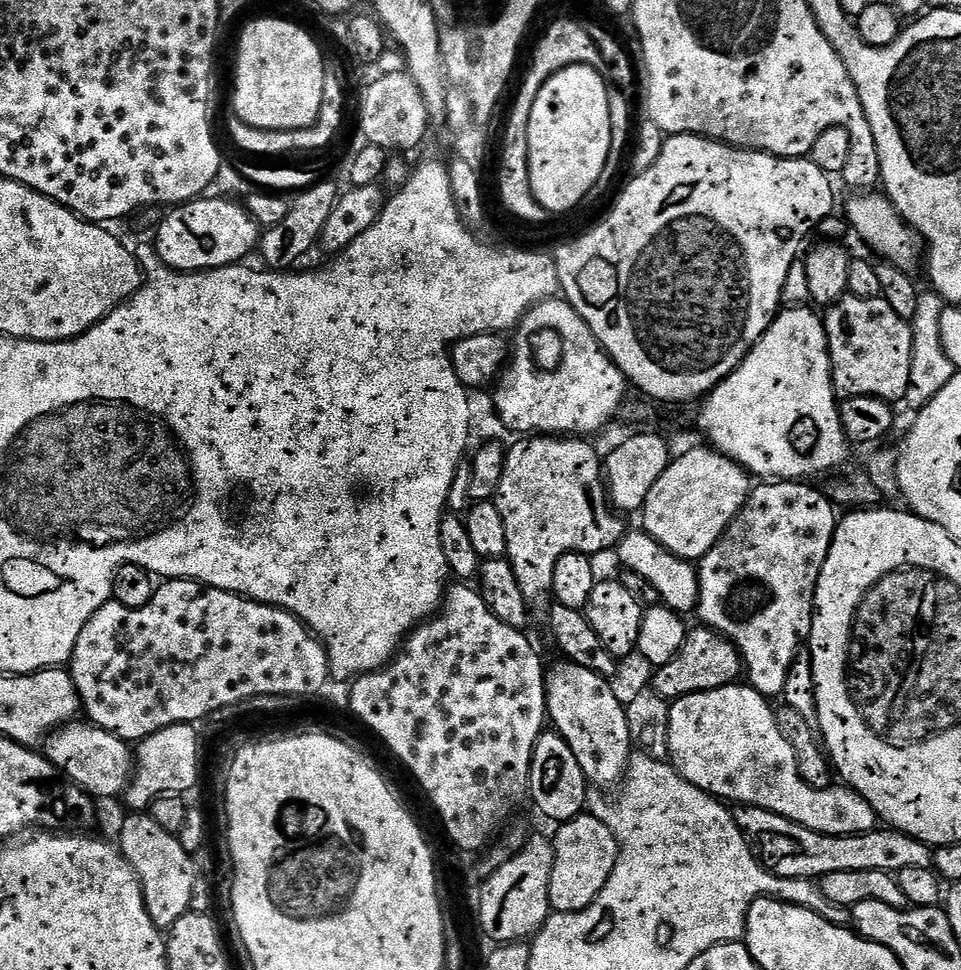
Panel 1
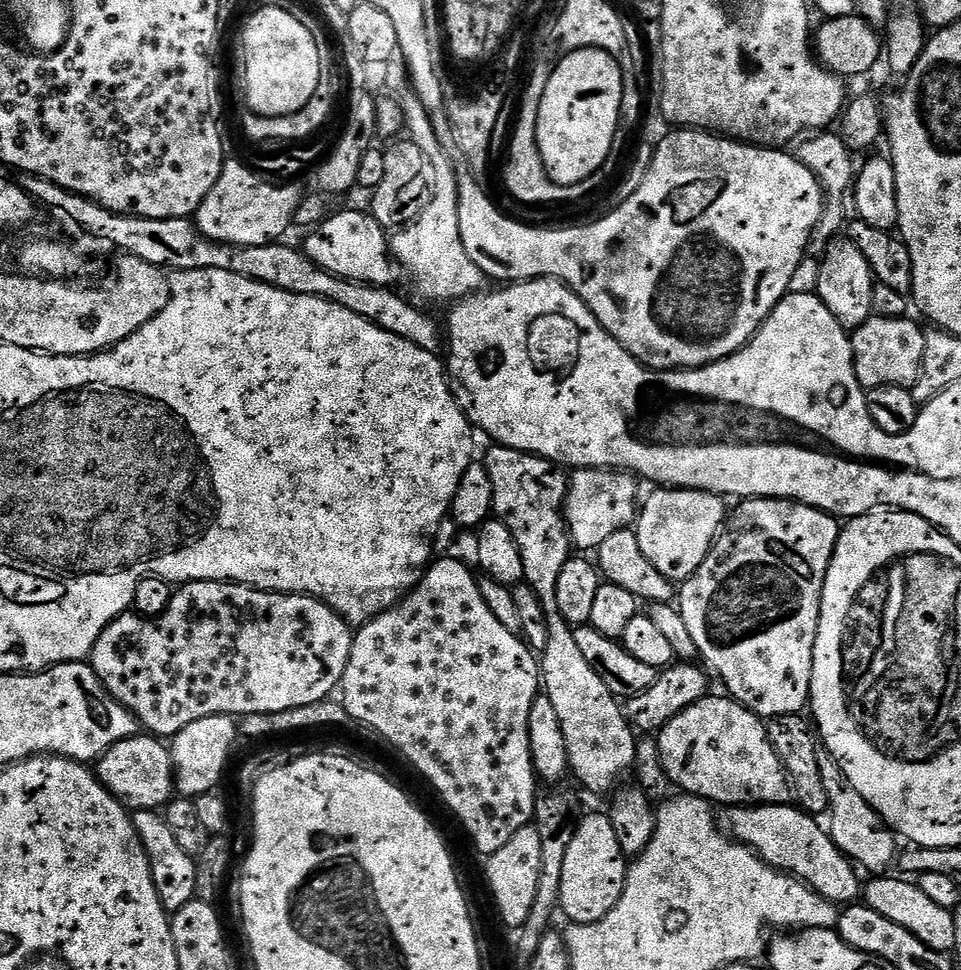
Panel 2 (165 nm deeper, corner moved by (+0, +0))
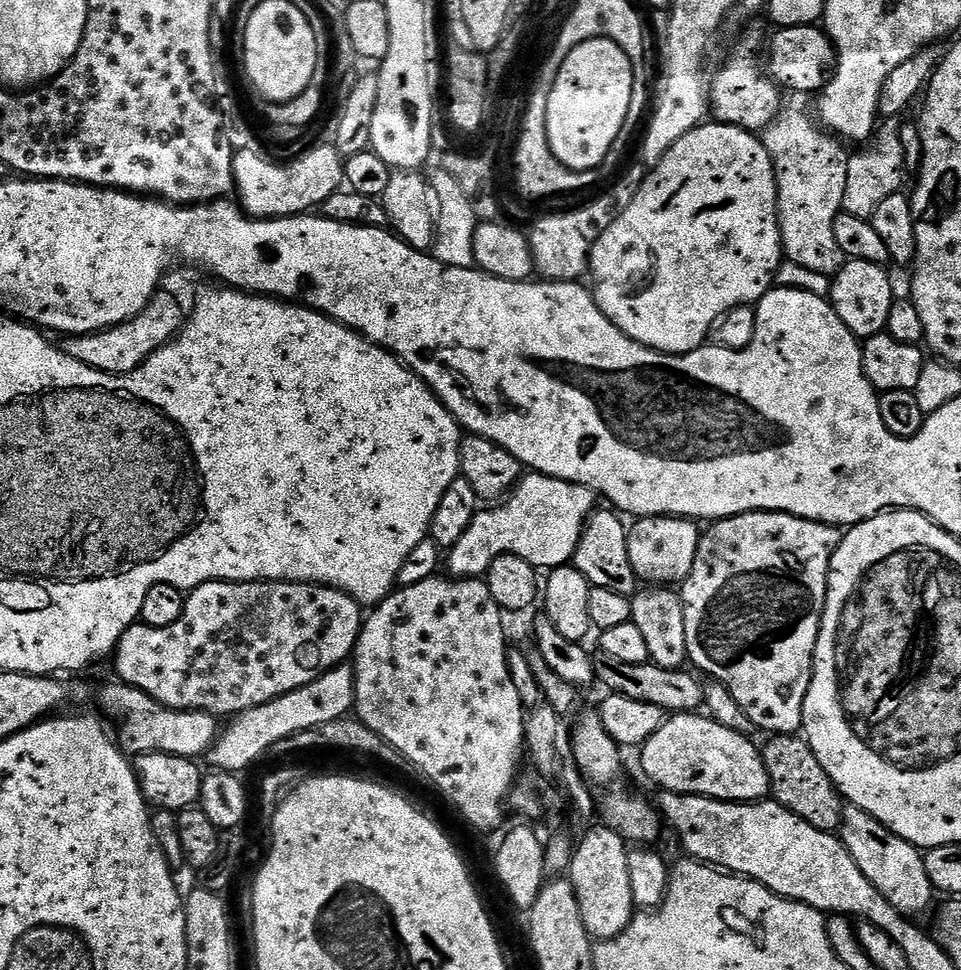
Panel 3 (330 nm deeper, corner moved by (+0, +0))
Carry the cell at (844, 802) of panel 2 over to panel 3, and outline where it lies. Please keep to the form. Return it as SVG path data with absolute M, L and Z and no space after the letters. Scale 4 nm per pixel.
M849 803L844 804L838 835L846 846L850 858L858 862L858 870L862 870L866 878L870 878L878 894L882 894L882 898L886 898L886 902L890 902L894 910L898 910L906 918L920 918L916 916L922 915L928 907L929 909L933 907L934 889L926 874L921 849L898 838L898 834L882 826L882 822L866 814L866 810Z

